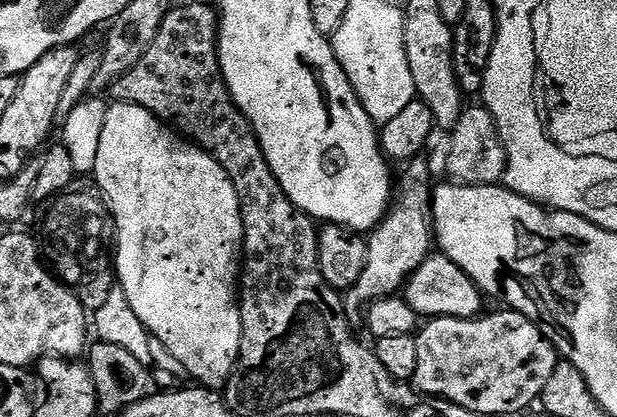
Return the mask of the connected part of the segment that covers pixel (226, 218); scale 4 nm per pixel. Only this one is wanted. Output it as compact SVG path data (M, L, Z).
M112 103L105 114L105 130L101 130L101 146L97 146L97 162L93 179L99 183L98 191L101 193L113 221L113 236L117 241L117 247L113 252L113 263L118 287L123 289L125 298L133 308L133 313L141 320L150 335L161 338L165 346L169 346L169 354L185 366L187 376L192 381L203 386L222 385L231 371L235 369L235 363L239 357L241 346L241 314L239 313L239 301L237 299L237 261L241 256L241 245L243 243L243 223L241 222L241 210L237 190L233 190L233 182L225 174L225 170L216 160L197 144L191 143L180 133L172 130L163 121L155 117L149 110L145 110L136 104Z

